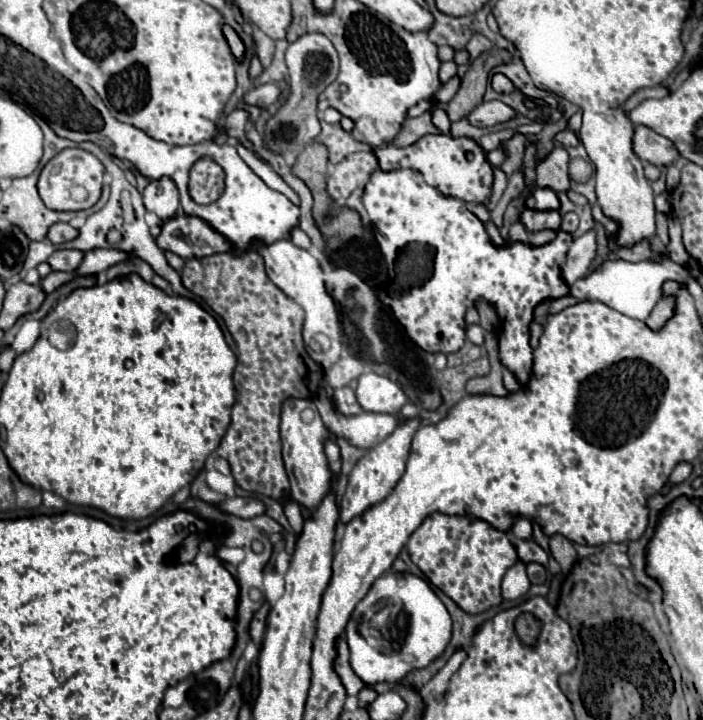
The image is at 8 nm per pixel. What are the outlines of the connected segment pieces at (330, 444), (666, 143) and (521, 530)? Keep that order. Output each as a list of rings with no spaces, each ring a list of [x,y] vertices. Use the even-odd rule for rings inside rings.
[[[329,439],[329,441],[325,443],[325,453],[327,453],[327,457],[329,457],[331,469],[333,469],[335,473],[339,473],[339,469],[341,469],[341,461],[339,461],[339,447],[337,447],[337,443],[335,443],[333,439]]]
[[[643,125],[635,127],[633,149],[639,159],[645,159],[655,167],[663,167],[663,165],[667,167],[667,165],[673,165],[675,161],[681,159],[677,147],[667,137],[659,135],[653,129],[643,127]]]
[[[517,517],[509,529],[509,533],[515,537],[515,539],[529,539],[533,535],[533,527],[531,527],[531,521],[527,517]]]

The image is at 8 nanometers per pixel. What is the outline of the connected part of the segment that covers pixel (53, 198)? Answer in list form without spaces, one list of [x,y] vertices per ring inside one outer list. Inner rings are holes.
[[[63,149],[55,155],[41,171],[37,181],[37,191],[43,203],[55,211],[79,211],[93,207],[101,197],[101,179],[103,179],[103,165],[95,155],[83,149]]]

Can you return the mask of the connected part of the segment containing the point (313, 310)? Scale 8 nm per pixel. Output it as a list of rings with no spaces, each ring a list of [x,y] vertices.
[[[283,239],[273,245],[257,245],[255,247],[263,259],[269,279],[293,301],[297,301],[305,311],[305,325],[303,325],[303,341],[307,347],[307,353],[311,359],[323,365],[323,369],[329,369],[341,353],[341,321],[337,315],[337,305],[333,297],[329,297],[325,289],[325,279],[319,267],[319,261],[305,249],[295,247],[291,241]]]

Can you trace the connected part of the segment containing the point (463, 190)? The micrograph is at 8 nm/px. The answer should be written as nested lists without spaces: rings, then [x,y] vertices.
[[[445,131],[437,135],[425,135],[417,143],[403,149],[387,145],[381,149],[375,149],[375,153],[379,159],[379,167],[383,171],[395,171],[403,167],[417,169],[423,175],[425,183],[435,187],[441,195],[451,195],[465,203],[481,203],[491,195],[493,169],[487,163],[483,149],[473,139],[467,139],[467,137],[453,139]]]

